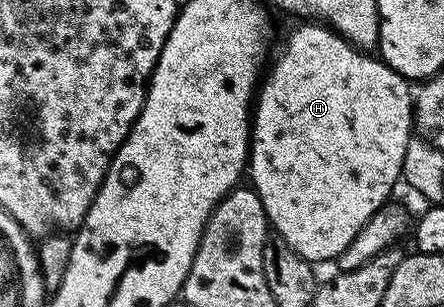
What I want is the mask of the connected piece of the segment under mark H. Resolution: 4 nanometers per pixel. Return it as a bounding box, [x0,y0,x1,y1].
[250,24,414,264]

